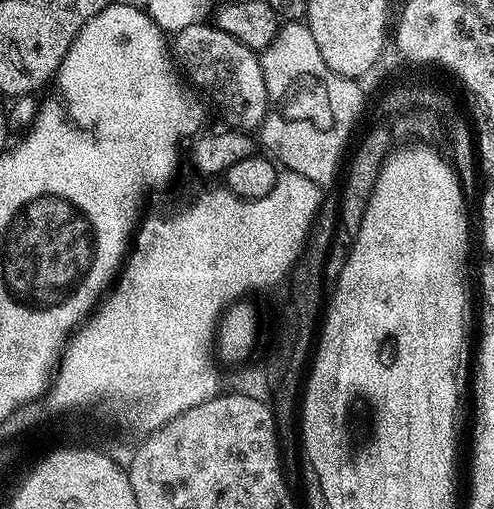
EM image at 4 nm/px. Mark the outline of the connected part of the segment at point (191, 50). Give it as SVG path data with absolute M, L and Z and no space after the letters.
M197 23L181 29L174 37L174 57L182 70L183 76L197 90L206 92L212 96L214 104L220 108L220 113L229 121L231 128L236 131L256 131L264 124L264 117L267 116L270 108L266 79L262 73L260 59L257 50L246 47L234 35L222 31L219 24Z

